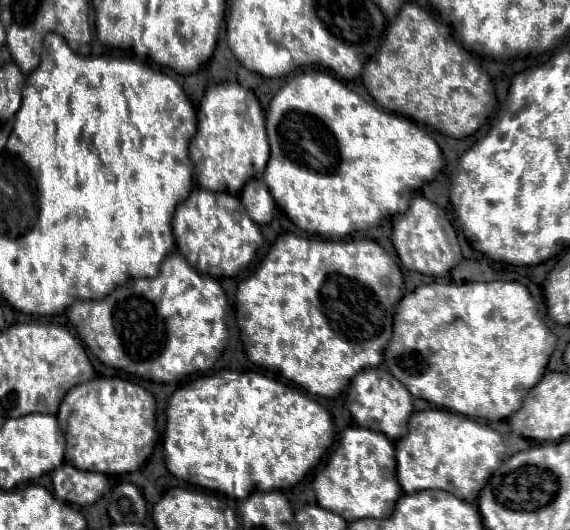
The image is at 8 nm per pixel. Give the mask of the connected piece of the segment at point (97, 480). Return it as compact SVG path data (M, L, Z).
M64 463L52 471L52 483L58 499L72 505L92 505L102 497L108 477L104 473L80 471L70 463Z

